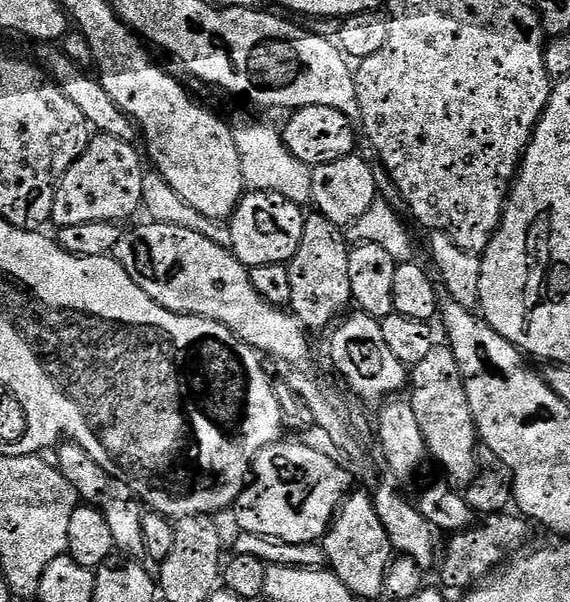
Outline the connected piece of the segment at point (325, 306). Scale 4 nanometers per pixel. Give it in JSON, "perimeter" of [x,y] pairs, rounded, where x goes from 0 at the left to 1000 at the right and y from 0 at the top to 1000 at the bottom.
{"perimeter":[[[560,354],[535,355],[530,407],[523,407],[523,420],[516,420],[504,445],[509,453],[511,522],[542,551],[574,551],[619,508],[614,487],[614,397],[600,379],[579,367],[579,360]]]}

